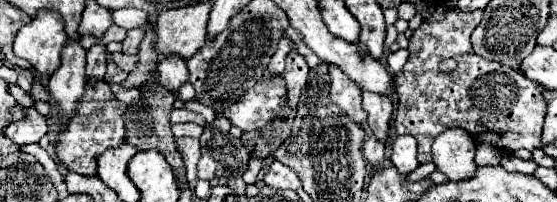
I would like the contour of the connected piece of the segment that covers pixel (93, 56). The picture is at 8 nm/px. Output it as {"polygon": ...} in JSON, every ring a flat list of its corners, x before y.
{"polygon":[[95,44,87,52,87,82,99,82,105,76,105,44]]}

